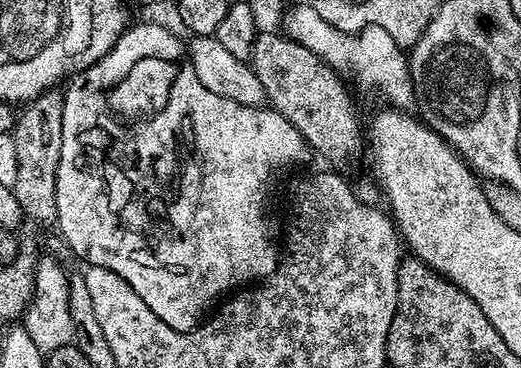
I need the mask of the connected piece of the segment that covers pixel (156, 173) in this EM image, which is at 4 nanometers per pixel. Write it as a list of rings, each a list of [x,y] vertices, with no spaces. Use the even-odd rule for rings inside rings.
[[[131,24],[110,48],[108,55],[104,55],[96,64],[89,65],[82,72],[73,74],[65,86],[62,98],[60,163],[56,167],[56,226],[62,232],[59,233],[61,240],[72,250],[75,258],[82,260],[83,257],[87,266],[104,267],[120,275],[120,279],[124,279],[124,283],[128,283],[128,287],[132,287],[132,291],[136,291],[136,295],[140,295],[140,299],[148,303],[152,315],[156,315],[176,331],[189,333],[207,320],[219,299],[243,287],[261,283],[274,274],[280,260],[280,245],[279,242],[278,245],[274,242],[270,217],[265,213],[266,196],[270,193],[274,176],[281,169],[298,165],[309,157],[312,157],[310,146],[300,135],[300,131],[296,131],[296,127],[288,123],[284,114],[277,113],[272,107],[247,108],[240,103],[232,103],[232,99],[212,95],[212,91],[208,91],[204,83],[200,83],[193,64],[187,58],[186,61],[182,58],[181,43],[164,26]]]

